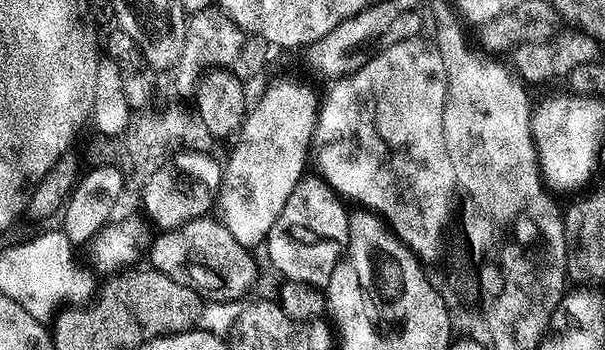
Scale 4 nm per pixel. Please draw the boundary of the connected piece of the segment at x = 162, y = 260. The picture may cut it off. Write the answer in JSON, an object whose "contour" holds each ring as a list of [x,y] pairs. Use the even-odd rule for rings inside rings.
{"contour":[[[218,218],[194,219],[154,236],[149,248],[150,266],[165,273],[177,285],[193,289],[199,298],[212,303],[236,302],[255,283],[255,259],[250,250],[233,238]]]}

